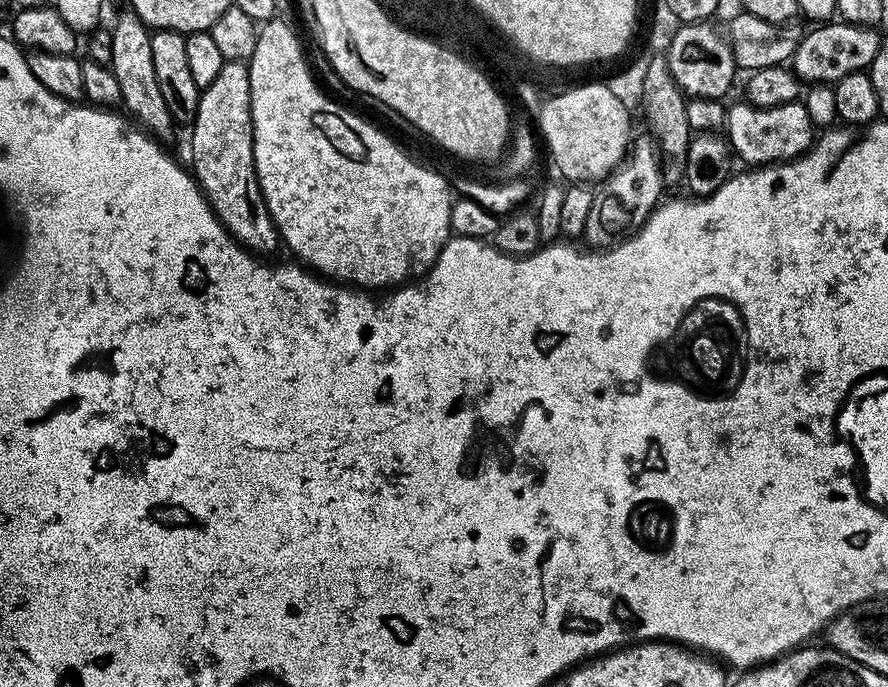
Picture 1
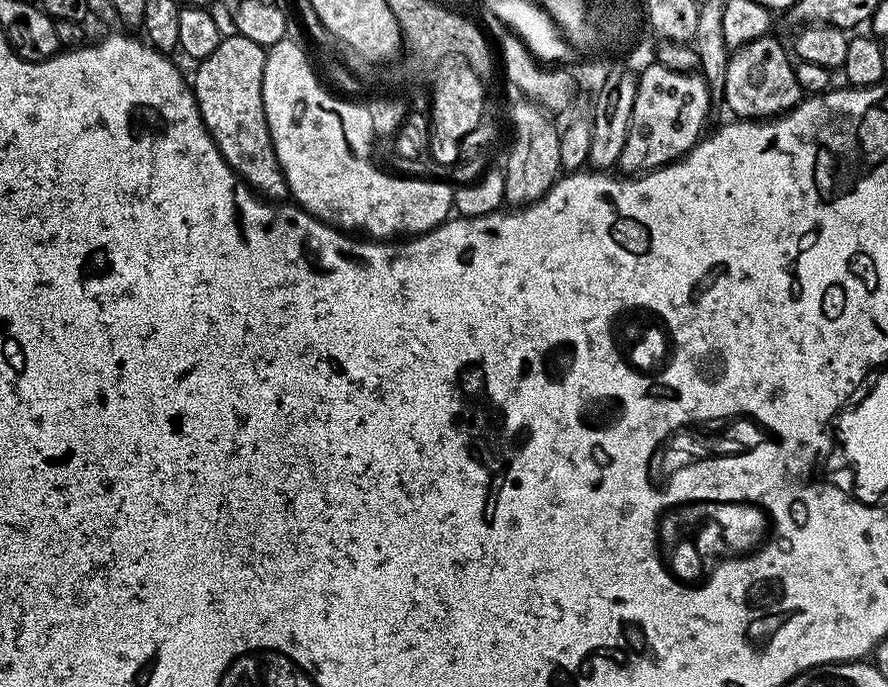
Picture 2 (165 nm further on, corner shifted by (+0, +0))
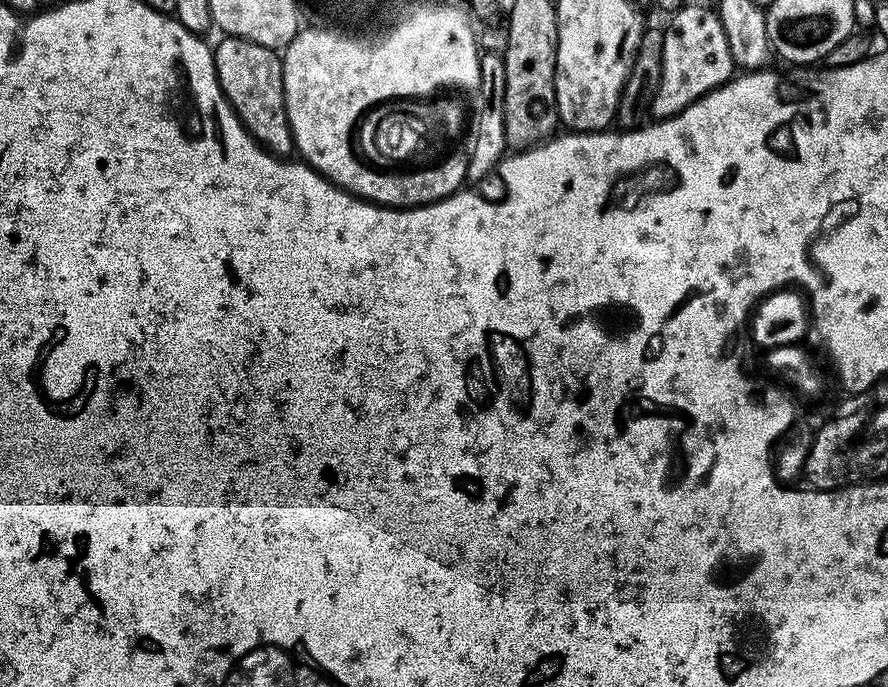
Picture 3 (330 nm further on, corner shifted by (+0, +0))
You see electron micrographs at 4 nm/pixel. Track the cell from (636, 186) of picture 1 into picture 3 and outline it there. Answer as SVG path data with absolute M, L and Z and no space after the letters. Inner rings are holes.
M685 3L683 6L675 9L671 13L672 16L668 20L668 25L663 25L662 31L664 33L664 41L662 42L662 82L658 82L658 94L654 94L654 102L652 103L650 112L655 119L665 120L670 118L674 114L678 114L682 110L686 110L686 106L690 106L698 98L705 96L707 92L713 92L715 88L721 88L726 81L732 79L734 73L737 71L736 63L734 58L730 54L730 42L726 40L726 30L722 30L722 22L720 21L719 11L713 10L712 12L708 8L703 8L700 4L688 4Z

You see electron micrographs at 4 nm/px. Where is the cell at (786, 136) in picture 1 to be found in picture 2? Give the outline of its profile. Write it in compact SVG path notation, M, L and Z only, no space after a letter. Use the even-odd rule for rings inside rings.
M759 36L757 40L743 44L729 55L722 104L733 112L733 117L741 120L767 120L784 115L805 99L806 93L796 78L793 61L788 61L787 50L774 36Z

